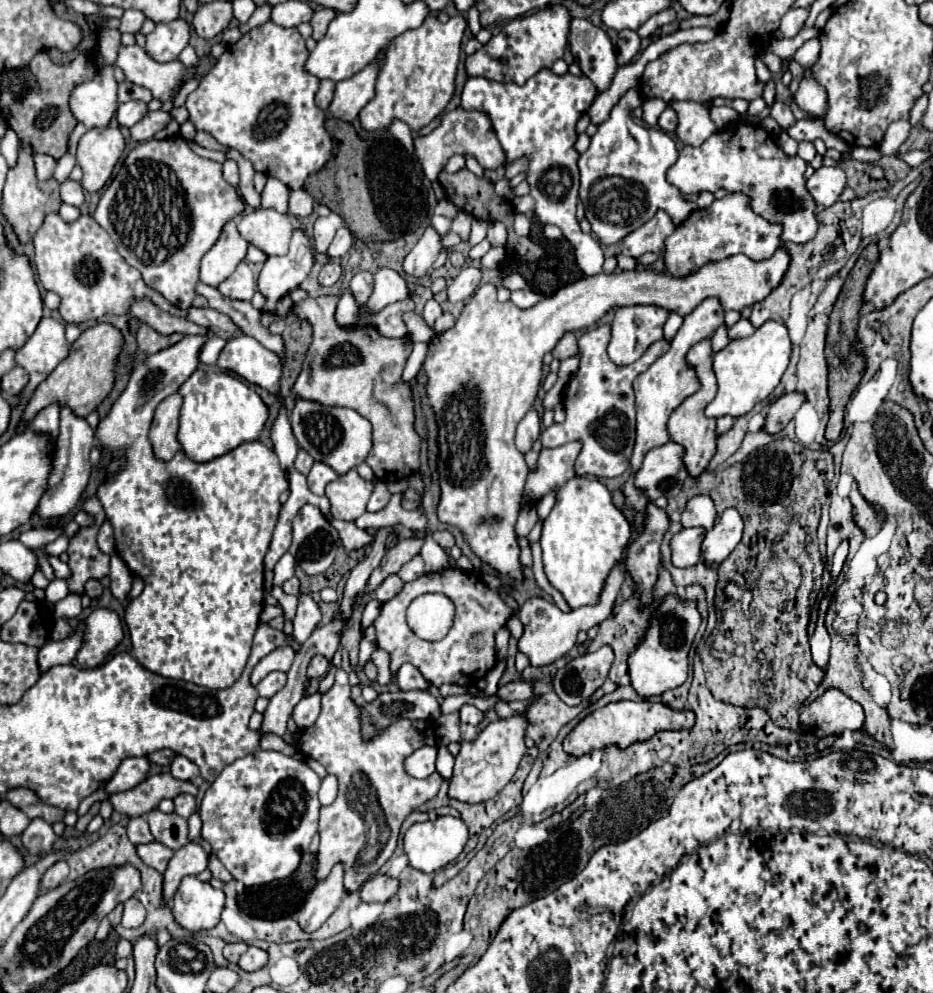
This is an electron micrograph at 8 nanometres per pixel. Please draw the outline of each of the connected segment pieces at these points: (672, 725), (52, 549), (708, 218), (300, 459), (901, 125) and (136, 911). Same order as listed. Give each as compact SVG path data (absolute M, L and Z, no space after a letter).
M648 699L642 701L618 701L608 703L602 709L596 709L586 719L582 719L572 733L564 739L564 751L572 757L582 757L596 749L606 749L616 745L620 749L630 747L636 741L646 741L658 731L682 731L694 727L694 713L692 711L672 711L662 703L652 703Z
M62 534L53 543L45 547L45 552L51 556L59 556L67 551L68 545L69 539Z
M732 193L722 199L716 199L708 209L696 209L690 217L676 227L676 231L666 239L664 263L666 271L674 277L684 277L700 265L710 261L720 261L724 257L742 253L752 261L762 261L774 255L780 247L780 225L768 225L762 217L756 217L748 209L748 197L742 193Z
M300 449L300 451L298 451L298 457L296 457L296 461L294 461L294 469L300 471L302 475L306 475L306 473L312 469L312 465L314 465L314 459Z
M894 121L888 125L884 139L880 143L880 153L882 155L894 155L898 151L898 147L906 141L910 133L910 123L908 121Z
M130 897L126 903L124 903L124 913L122 913L122 927L128 927L128 929L134 929L134 927L140 927L144 923L144 917L146 917L146 911L144 911L144 905L136 899L136 897Z

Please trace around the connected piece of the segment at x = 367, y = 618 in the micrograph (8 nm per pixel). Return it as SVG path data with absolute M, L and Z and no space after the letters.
M372 599L372 601L366 603L366 607L364 607L364 611L362 611L362 621L360 621L360 631L362 631L362 635L364 635L364 631L378 619L380 609L382 609L382 603L376 601L376 599Z

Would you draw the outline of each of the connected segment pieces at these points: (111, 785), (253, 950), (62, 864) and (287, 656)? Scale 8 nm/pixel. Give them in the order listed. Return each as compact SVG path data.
M130 757L124 759L118 767L118 771L114 773L114 777L106 783L106 791L110 795L120 793L120 791L128 791L136 785L140 785L146 779L146 773L150 769L150 759L148 757Z
M248 947L248 951L238 961L238 967L242 971L258 971L266 963L268 963L268 953L266 951L262 951L258 947Z
M58 861L56 865L52 865L46 873L44 873L44 877L42 877L42 887L44 889L56 889L62 881L66 881L66 877L68 877L68 865L66 865L66 861Z
M288 645L274 649L272 653L268 653L268 655L252 669L250 683L252 683L252 685L260 683L260 681L262 681L268 673L272 673L272 671L288 671L290 665L292 665L292 661L294 661L294 651L292 651Z

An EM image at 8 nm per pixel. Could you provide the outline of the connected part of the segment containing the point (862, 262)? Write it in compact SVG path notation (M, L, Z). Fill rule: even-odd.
M868 245L862 253L860 259L856 261L854 269L850 271L850 275L846 277L846 283L840 291L840 297L834 303L834 309L830 313L830 323L828 323L828 337L826 337L826 361L828 361L828 397L830 397L830 419L826 425L826 441L838 441L840 431L842 431L842 417L844 417L844 407L852 395L852 391L856 389L856 385L860 383L860 377L864 373L864 363L860 363L856 359L856 355L850 353L850 341L854 337L856 331L856 317L858 317L858 309L860 309L860 301L862 301L862 293L864 293L864 285L874 269L878 261L878 247L876 245Z

